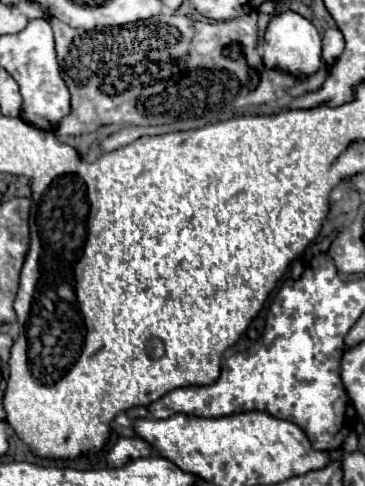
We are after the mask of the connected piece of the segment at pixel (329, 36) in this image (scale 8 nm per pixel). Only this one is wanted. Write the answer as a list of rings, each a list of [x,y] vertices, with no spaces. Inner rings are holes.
[[[330,28],[324,32],[322,36],[322,60],[324,64],[332,66],[336,62],[336,58],[342,54],[344,50],[344,36],[338,28]]]

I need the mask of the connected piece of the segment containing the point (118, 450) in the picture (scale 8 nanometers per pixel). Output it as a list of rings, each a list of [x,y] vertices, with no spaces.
[[[118,438],[118,442],[108,450],[106,464],[108,466],[122,466],[122,462],[130,462],[130,458],[150,456],[154,450],[146,446],[140,438]]]

